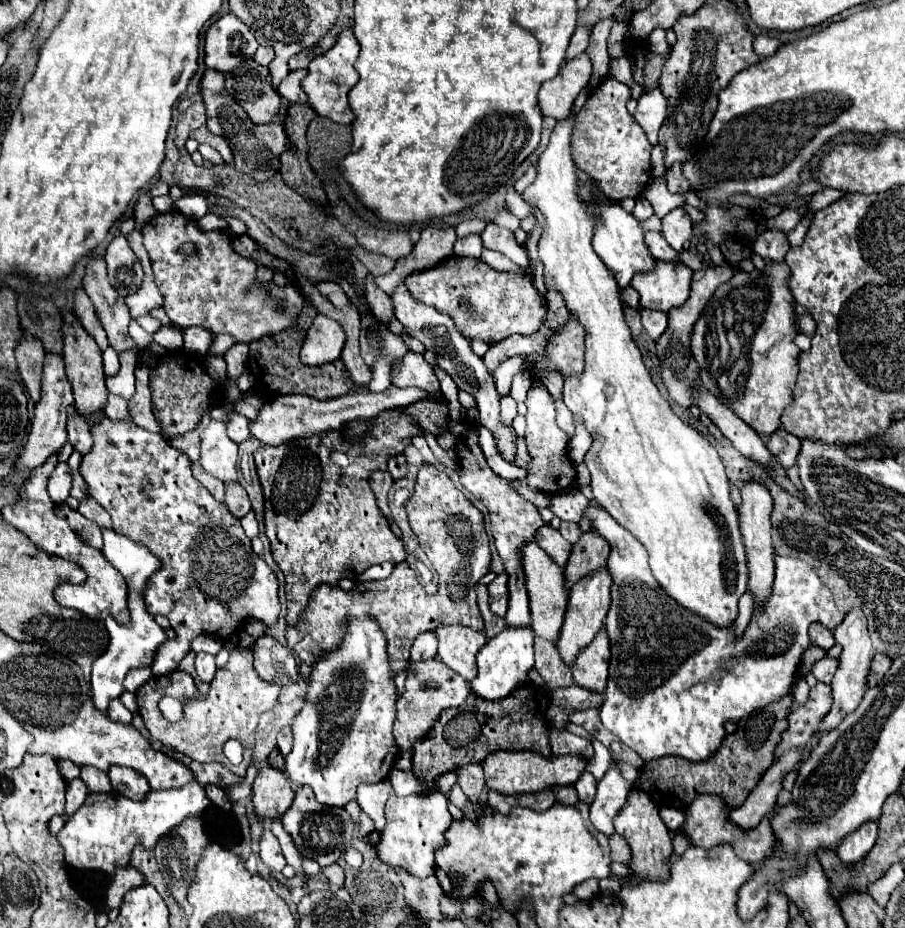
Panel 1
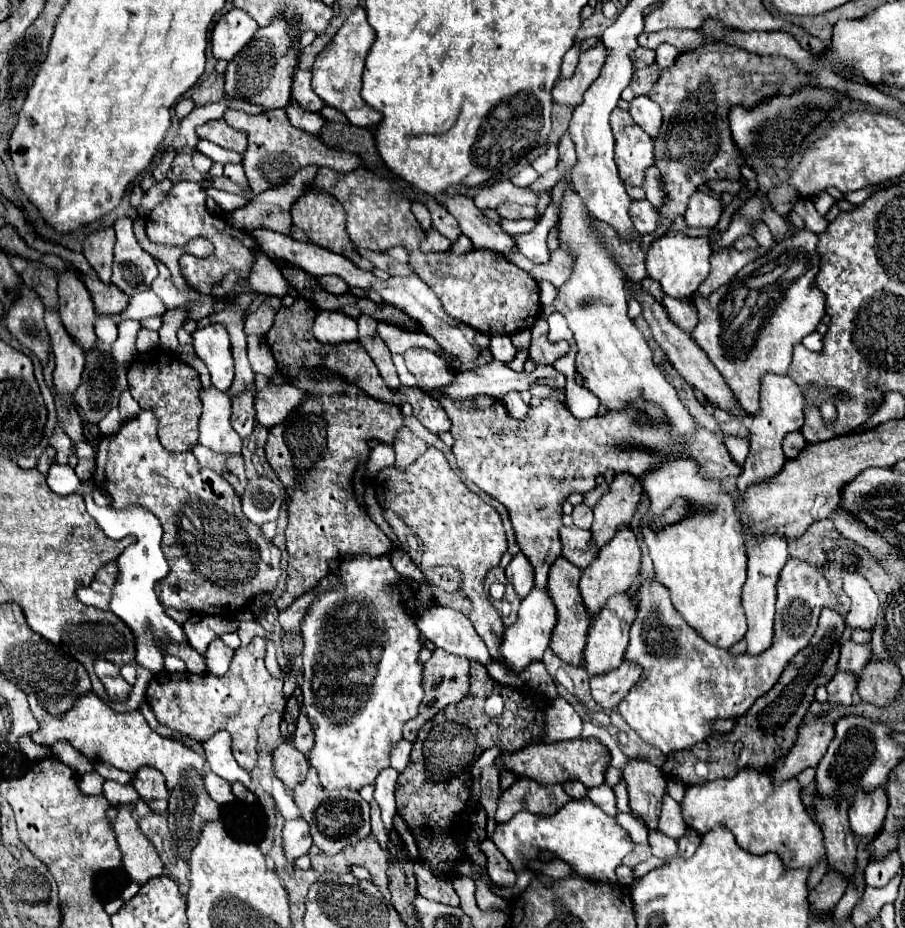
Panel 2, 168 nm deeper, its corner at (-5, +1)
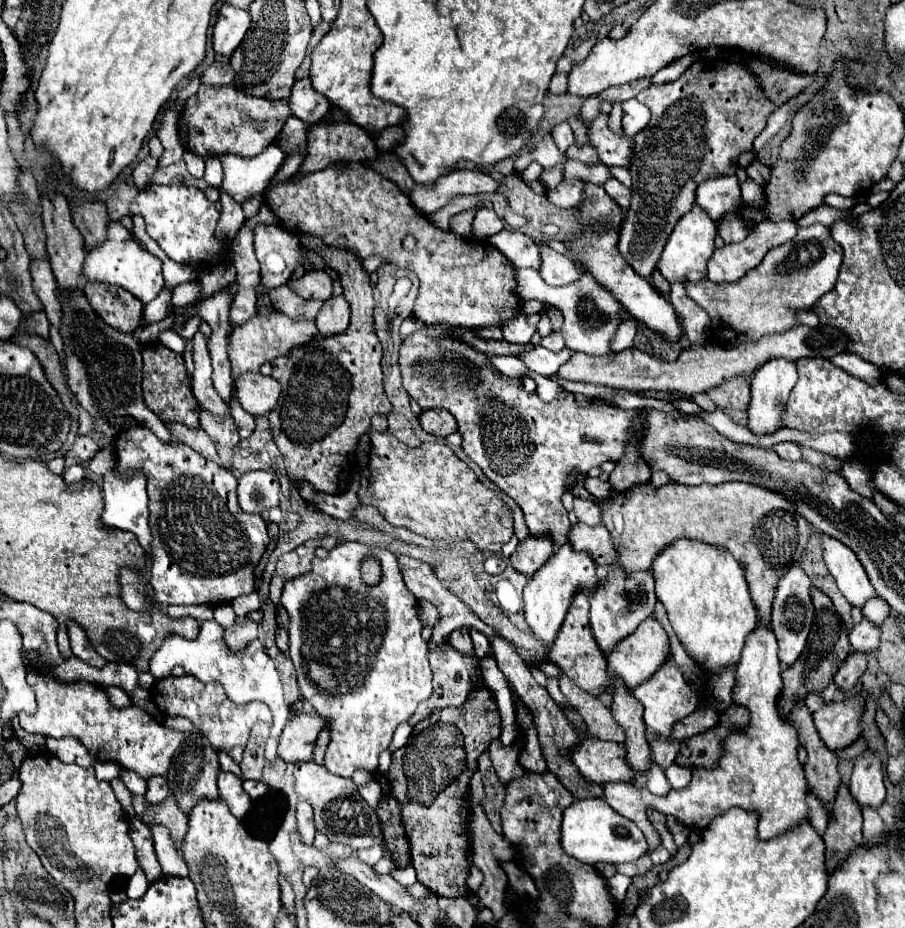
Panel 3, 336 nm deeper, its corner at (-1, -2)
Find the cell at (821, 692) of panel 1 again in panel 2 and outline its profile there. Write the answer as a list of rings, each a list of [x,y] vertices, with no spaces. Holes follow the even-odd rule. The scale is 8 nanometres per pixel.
[[[838,671],[834,679],[826,685],[830,695],[828,701],[834,705],[852,705],[852,695],[856,691],[856,685],[858,685],[858,679],[854,673]]]

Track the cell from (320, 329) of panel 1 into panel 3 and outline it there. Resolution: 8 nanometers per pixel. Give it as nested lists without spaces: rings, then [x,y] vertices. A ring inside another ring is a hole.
[[[344,296],[332,298],[316,316],[316,326],[320,336],[336,336],[346,332],[350,324],[350,306]]]

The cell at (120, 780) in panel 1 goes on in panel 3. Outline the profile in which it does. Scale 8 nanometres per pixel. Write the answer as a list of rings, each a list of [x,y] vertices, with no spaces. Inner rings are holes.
[[[152,776],[148,780],[148,790],[146,790],[146,800],[150,804],[162,804],[164,798],[168,796],[168,786],[166,786],[166,778],[162,776]]]

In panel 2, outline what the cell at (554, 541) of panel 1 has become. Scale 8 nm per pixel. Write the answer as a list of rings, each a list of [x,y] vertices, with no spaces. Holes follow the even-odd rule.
[[[576,525],[560,529],[562,555],[580,569],[586,569],[592,559],[598,557],[598,547],[592,543],[592,533],[588,529],[580,529]]]

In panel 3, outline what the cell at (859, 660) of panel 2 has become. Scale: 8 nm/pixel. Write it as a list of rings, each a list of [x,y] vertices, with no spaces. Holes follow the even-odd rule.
[[[862,618],[862,622],[858,626],[854,626],[850,632],[852,650],[862,652],[862,654],[870,654],[870,652],[876,652],[878,644],[880,644],[880,630]]]

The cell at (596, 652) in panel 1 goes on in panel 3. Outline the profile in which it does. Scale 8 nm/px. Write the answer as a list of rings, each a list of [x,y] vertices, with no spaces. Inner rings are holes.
[[[610,568],[608,578],[594,590],[590,604],[590,628],[594,640],[604,654],[610,654],[618,642],[630,636],[636,626],[654,612],[656,594],[652,584],[652,572],[624,574],[620,568]]]

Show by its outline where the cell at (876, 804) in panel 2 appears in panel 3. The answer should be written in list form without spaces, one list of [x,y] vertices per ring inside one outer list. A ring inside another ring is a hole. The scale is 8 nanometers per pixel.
[[[858,756],[852,778],[850,778],[850,794],[860,808],[872,806],[878,808],[886,798],[884,774],[880,770],[878,756]]]

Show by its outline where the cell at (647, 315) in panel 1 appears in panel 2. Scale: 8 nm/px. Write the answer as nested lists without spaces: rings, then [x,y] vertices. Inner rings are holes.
[[[666,295],[662,299],[664,307],[668,309],[670,317],[682,327],[682,329],[688,329],[692,331],[698,323],[698,313],[696,313],[696,307],[692,305],[692,301],[686,301],[686,299],[676,299],[676,297],[670,297]]]

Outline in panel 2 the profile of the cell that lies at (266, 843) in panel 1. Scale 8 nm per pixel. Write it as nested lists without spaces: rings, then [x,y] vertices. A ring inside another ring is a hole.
[[[302,817],[286,821],[284,831],[282,831],[282,839],[284,839],[284,851],[286,851],[288,859],[302,857],[312,847],[310,829],[308,829],[308,823]]]

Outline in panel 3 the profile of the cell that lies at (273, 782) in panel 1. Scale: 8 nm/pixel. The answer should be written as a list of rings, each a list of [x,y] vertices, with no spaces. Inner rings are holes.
[[[314,710],[292,716],[288,724],[284,726],[282,736],[278,740],[278,756],[286,764],[298,764],[298,762],[312,760],[316,736],[324,728],[326,728],[324,718],[320,718],[320,714],[316,714]]]

